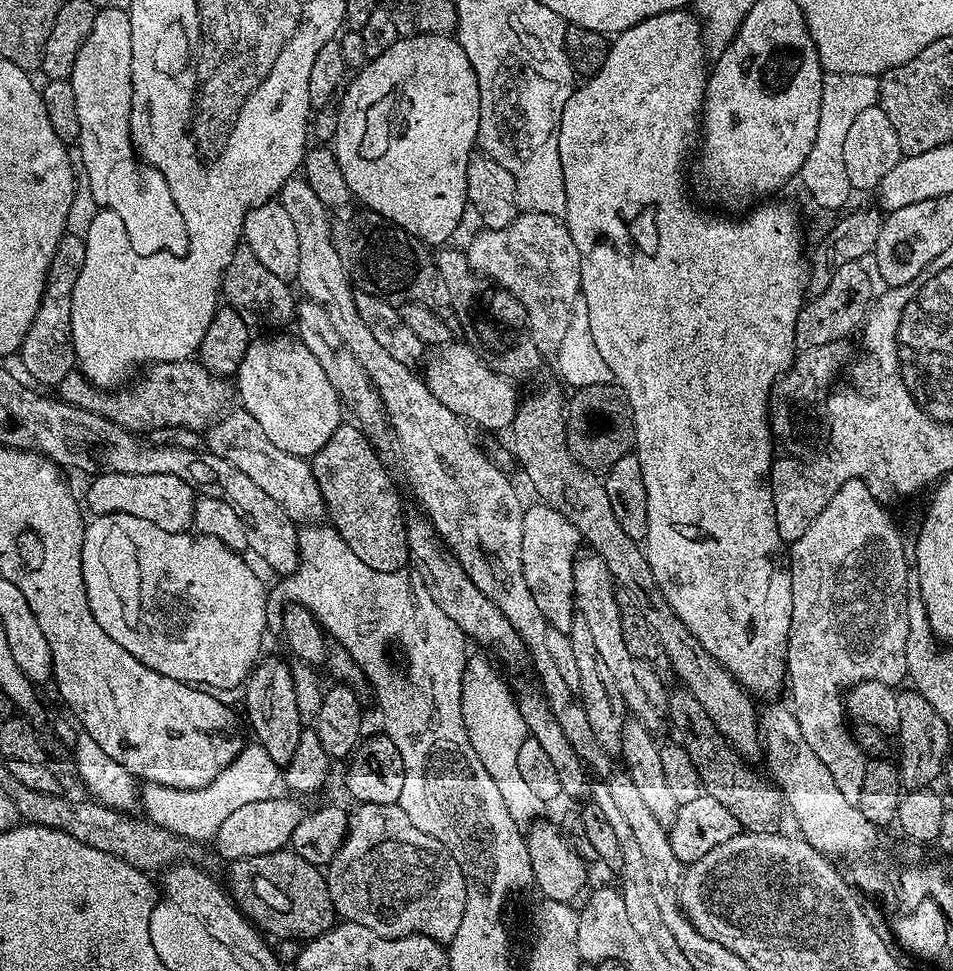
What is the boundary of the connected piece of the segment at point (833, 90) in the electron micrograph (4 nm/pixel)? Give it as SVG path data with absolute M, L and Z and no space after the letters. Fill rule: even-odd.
M827 73L822 82L822 110L818 113L818 134L810 150L810 158L800 168L799 183L804 183L808 196L820 208L843 209L854 189L850 186L850 177L846 175L846 162L842 159L842 146L850 126L862 110L877 107L880 98L880 82L870 74Z

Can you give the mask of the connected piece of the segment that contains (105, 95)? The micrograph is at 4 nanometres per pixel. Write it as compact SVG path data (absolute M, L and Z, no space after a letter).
M102 8L99 9L94 18L94 26L90 34L82 42L78 54L74 58L74 70L71 74L72 89L74 90L74 103L78 106L78 126L80 127L80 138L78 147L80 149L82 173L89 179L90 192L93 194L93 200L101 209L118 214L122 218L124 227L123 235L126 237L126 243L138 254L149 256L155 252L168 252L171 256L183 256L188 251L188 227L182 218L182 210L178 210L174 194L170 194L170 186L166 178L157 168L145 166L138 159L136 150L132 146L132 135L130 134L130 110L132 109L132 71L130 70L130 18L127 11L123 8Z

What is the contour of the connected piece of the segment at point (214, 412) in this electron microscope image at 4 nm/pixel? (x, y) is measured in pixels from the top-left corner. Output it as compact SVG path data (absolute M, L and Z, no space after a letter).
M189 358L187 360L171 360L170 362L162 362L161 364L154 364L143 369L144 377L141 378L140 381L136 384L136 389L133 392L120 392L124 390L101 390L95 388L92 383L87 380L86 377L81 376L79 374L73 374L67 376L65 380L58 385L58 396L59 399L64 400L66 403L70 403L75 407L80 407L82 410L92 411L94 414L101 415L102 418L109 419L110 422L117 423L118 426L122 428L127 428L128 431L135 434L144 434L142 432L148 432L148 434L155 433L157 428L194 428L197 430L204 430L209 427L213 422L220 419L222 413L229 407L228 404L228 386L230 390L230 384L227 379L217 378L215 376L210 375L206 369L202 365L200 365L199 359Z

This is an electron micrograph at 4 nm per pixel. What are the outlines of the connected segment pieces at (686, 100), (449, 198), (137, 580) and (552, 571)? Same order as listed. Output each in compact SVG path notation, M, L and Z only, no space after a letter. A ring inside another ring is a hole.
M688 10L663 12L657 16L646 18L634 26L630 26L625 32L619 33L619 35L611 41L608 53L606 54L606 62L602 62L602 70L598 70L598 74L587 77L587 79L581 83L584 85L582 85L581 88L579 85L579 87L570 94L566 106L562 106L560 133L558 134L558 154L562 158L562 174L564 175L564 185L566 186L566 210L564 211L563 219L566 221L568 229L570 230L570 238L574 238L574 246L578 246L578 254L580 255L580 295L586 302L586 310L590 314L590 334L594 334L594 346L598 346L598 351L602 354L602 359L605 360L606 366L610 366L613 381L615 381L617 385L620 383L620 388L624 391L625 398L628 399L625 400L627 407L631 408L634 414L634 426L636 427L634 454L642 462L642 478L646 478L648 538L646 547L644 548L644 556L650 562L650 570L654 574L654 582L658 582L658 586L662 590L666 602L670 602L674 614L678 614L678 618L682 618L682 622L686 622L686 630L690 630L690 634L694 634L694 638L698 638L700 645L703 646L723 668L728 669L728 673L740 683L741 688L752 694L757 692L760 696L772 696L779 688L783 689L786 684L788 635L790 634L790 622L792 621L792 574L789 565L786 563L785 541L778 534L778 526L780 523L774 518L774 498L772 497L772 488L768 484L768 477L772 471L772 461L774 459L774 452L772 453L772 436L774 437L774 428L770 420L762 413L762 397L766 395L764 380L770 378L770 374L776 373L776 371L778 371L778 366L782 366L786 363L786 357L792 351L792 342L795 340L794 326L796 325L798 306L805 303L808 290L809 261L806 259L806 248L804 252L804 240L800 237L800 216L790 205L760 202L753 207L757 208L754 209L745 220L727 220L724 216L715 216L714 213L707 212L704 208L699 208L699 206L688 197L688 188L684 185L684 167L688 164L688 155L694 152L694 149L697 147L698 137L702 132L704 91L708 85L708 74L710 71L709 61L704 61L704 56L706 57L706 45L704 43L700 21Z
M421 32L418 36L401 36L394 42L394 46L390 46L390 50L386 50L380 56L371 57L364 67L353 75L356 77L353 80L351 77L347 81L338 100L338 128L334 151L338 158L338 166L342 166L342 178L346 178L346 186L357 201L361 200L365 204L365 209L376 212L381 218L397 228L404 228L429 246L444 246L451 241L454 230L462 220L462 212L469 204L468 191L466 190L466 166L474 155L474 149L478 144L480 95L478 94L476 71L470 66L468 54L469 49L452 34Z
M106 514L105 516L92 516L87 521L84 530L84 541L82 542L82 578L86 586L86 594L88 601L92 607L94 618L98 622L98 626L102 626L102 630L106 630L106 634L110 634L110 638L114 638L114 642L118 642L118 646L122 646L122 650L126 650L126 654L134 654L134 658L138 658L138 662L142 662L146 666L150 666L150 670L158 670L158 674L166 674L166 678L174 678L183 684L191 684L193 686L207 686L212 690L220 690L216 688L236 688L239 689L241 685L248 679L248 673L256 667L258 661L261 659L260 643L264 640L264 627L268 624L268 600L264 597L264 584L256 577L256 572L250 565L244 561L245 557L239 552L235 552L233 548L227 548L222 542L218 542L209 536L201 536L193 534L191 531L187 532L167 532L158 526L154 526L154 522L146 522L146 518L134 518L134 514Z
M536 502L536 505L525 507L522 522L522 570L526 574L526 586L530 586L530 594L534 594L534 602L538 602L538 610L542 610L544 619L553 629L567 633L572 625L574 615L574 566L582 548L580 531L571 524L558 510L548 504Z

